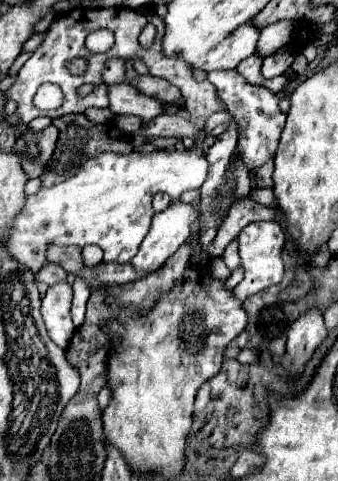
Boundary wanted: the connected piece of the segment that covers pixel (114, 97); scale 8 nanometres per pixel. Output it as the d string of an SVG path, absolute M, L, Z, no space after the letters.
M111 84L109 92L109 110L113 114L133 114L147 124L151 118L163 114L163 102L145 94L139 94L131 84Z

